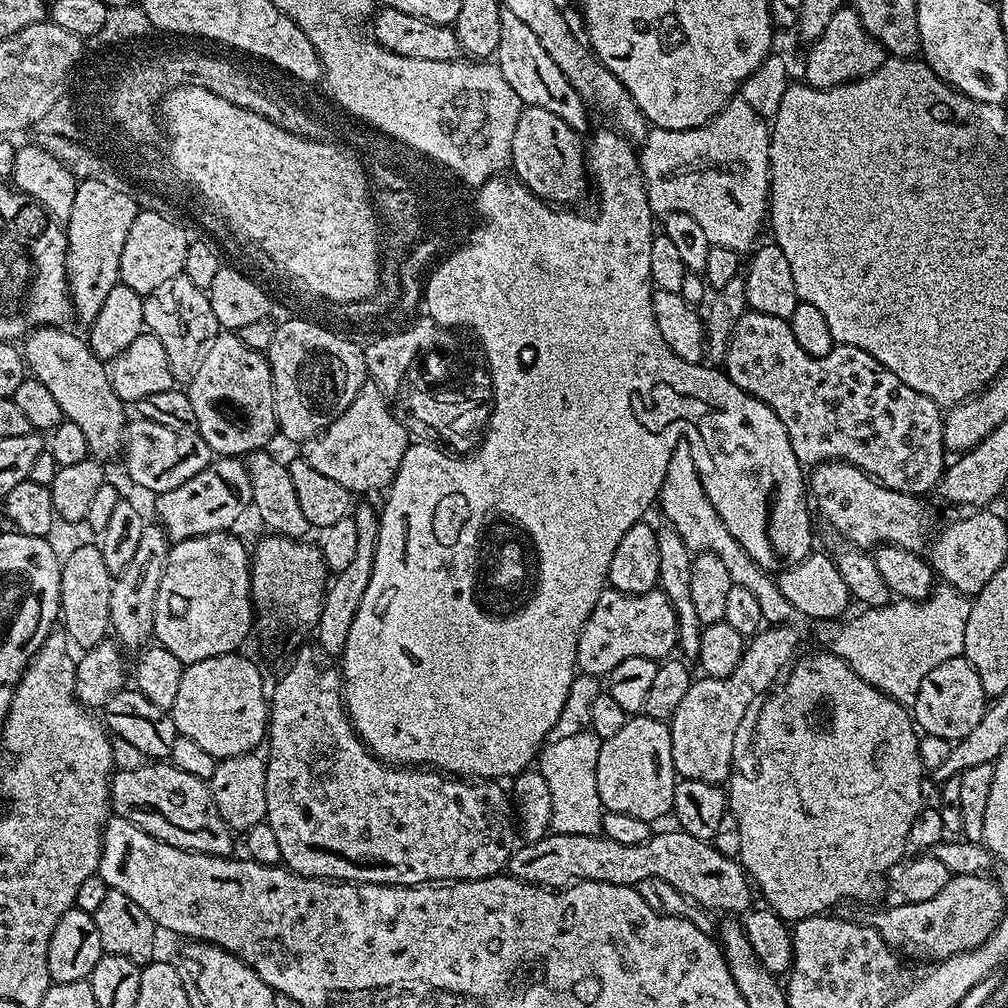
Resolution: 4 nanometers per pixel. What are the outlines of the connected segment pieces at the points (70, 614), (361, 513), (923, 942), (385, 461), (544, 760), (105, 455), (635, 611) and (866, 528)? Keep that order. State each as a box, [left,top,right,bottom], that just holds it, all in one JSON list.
[[60,543,114,650],[314,504,380,657],[874,874,1006,962],[303,382,410,494],[538,729,603,835],[22,326,126,462],[576,586,678,678],[810,460,928,550]]

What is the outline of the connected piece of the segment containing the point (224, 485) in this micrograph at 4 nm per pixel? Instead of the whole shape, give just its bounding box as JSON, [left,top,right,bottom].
[155,458,252,541]

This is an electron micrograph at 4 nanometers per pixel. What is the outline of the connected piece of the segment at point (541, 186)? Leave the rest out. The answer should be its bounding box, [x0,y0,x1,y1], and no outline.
[511,106,590,206]

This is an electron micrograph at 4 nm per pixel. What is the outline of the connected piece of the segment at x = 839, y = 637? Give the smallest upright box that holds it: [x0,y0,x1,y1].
[658,438,972,706]

